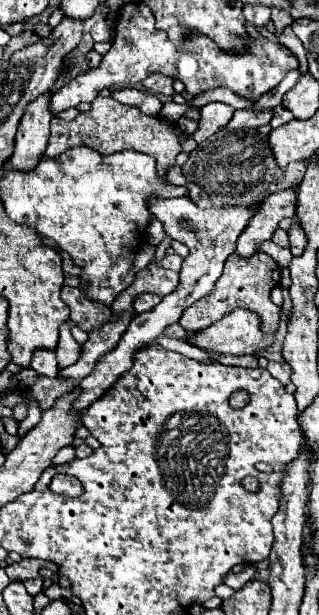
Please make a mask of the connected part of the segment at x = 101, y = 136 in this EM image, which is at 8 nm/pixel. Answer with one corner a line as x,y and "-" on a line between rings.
99,97
91,103
91,111
81,113
73,121
63,121
59,117
51,119
51,137
49,137
49,145
47,145
45,155
47,157
59,157
67,149
79,147
79,145
91,147
103,155
133,149
133,151
147,153
147,155
155,157
159,175
165,177
167,169
175,163
177,155
181,153
181,145
179,145
177,135
179,135
179,127
175,123
169,123
161,117
149,117
135,107
119,103
113,97

